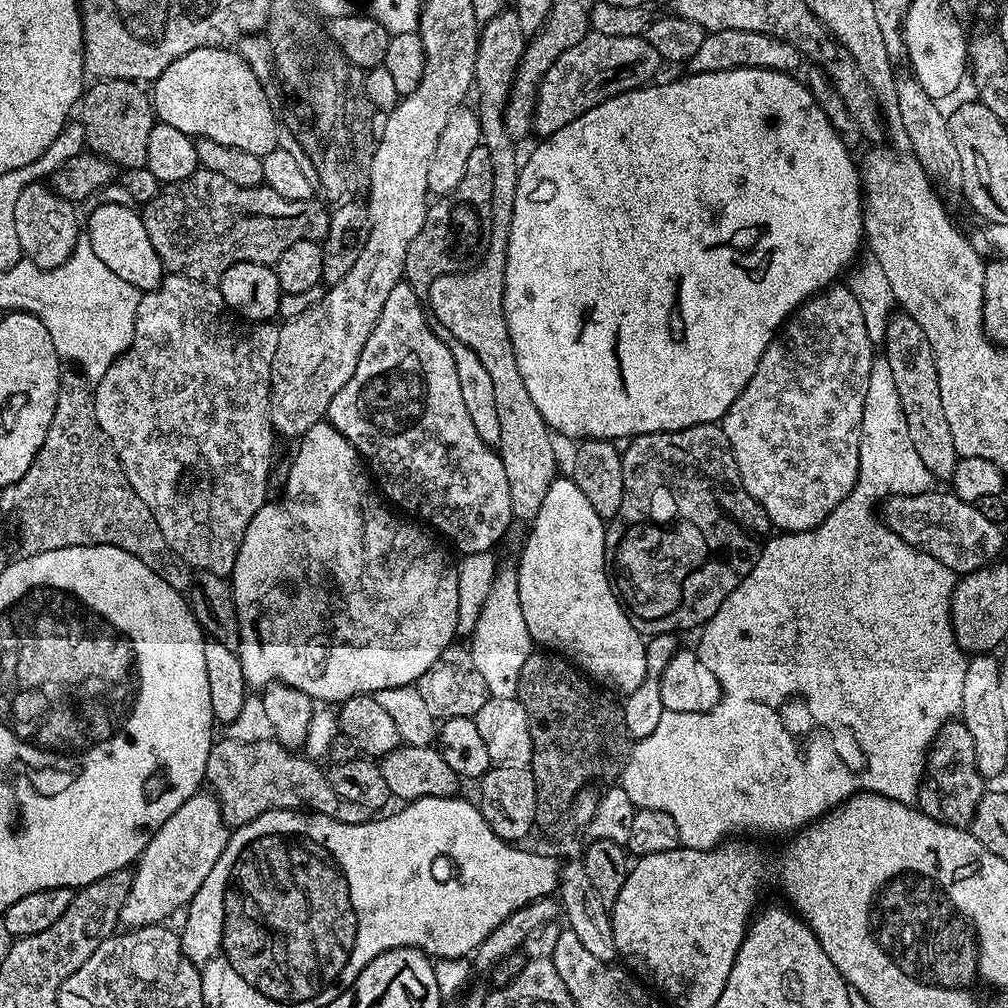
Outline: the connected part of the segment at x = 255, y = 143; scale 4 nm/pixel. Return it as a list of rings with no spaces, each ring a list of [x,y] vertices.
[[[226,46],[195,48],[175,59],[153,81],[152,88],[157,119],[187,136],[212,140],[261,158],[279,147],[279,119],[268,98],[267,87],[235,49]]]

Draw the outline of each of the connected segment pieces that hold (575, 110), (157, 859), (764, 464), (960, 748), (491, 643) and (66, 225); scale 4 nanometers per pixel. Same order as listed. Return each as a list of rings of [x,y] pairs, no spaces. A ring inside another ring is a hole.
[[[589,31],[578,46],[570,46],[570,50],[546,70],[546,78],[542,78],[536,95],[536,113],[532,119],[535,135],[550,137],[611,96],[653,83],[659,77],[656,75],[660,67],[662,61],[658,50],[654,50],[644,36],[610,38],[607,34]]]
[[[201,790],[186,802],[182,802],[182,806],[178,806],[178,810],[174,810],[174,814],[170,814],[170,818],[162,822],[162,826],[150,838],[150,842],[144,848],[144,853],[136,861],[130,894],[126,894],[126,902],[120,911],[120,924],[128,930],[147,928],[149,924],[167,921],[167,916],[172,916],[180,907],[181,911],[191,904],[202,882],[206,882],[206,874],[214,870],[214,862],[218,862],[222,850],[227,846],[229,835],[230,829],[224,823],[220,813],[220,803],[216,801],[215,795]]]
[[[837,282],[822,292],[804,301],[784,322],[778,335],[772,339],[770,346],[762,354],[758,362],[758,370],[754,370],[754,378],[746,382],[746,390],[734,398],[734,406],[724,415],[722,427],[732,447],[736,465],[746,491],[754,497],[766,510],[769,521],[777,524],[777,529],[786,532],[809,532],[822,523],[841,502],[852,493],[859,478],[859,440],[862,430],[862,410],[866,406],[866,390],[870,386],[870,366],[874,359],[874,345],[866,334],[866,318],[862,318],[862,306],[858,298],[843,283]]]
[[[965,725],[948,730],[938,758],[928,758],[928,760],[930,766],[924,766],[924,768],[930,768],[930,770],[924,770],[924,774],[930,774],[930,776],[924,776],[924,778],[930,778],[930,780],[920,781],[920,790],[916,793],[915,803],[920,811],[925,812],[930,818],[955,828],[967,829],[974,818],[974,810],[978,810],[978,802],[984,797],[986,791],[985,777],[981,776],[974,758],[974,738],[970,738],[970,730],[966,730]]]
[[[501,567],[492,583],[492,590],[482,606],[482,614],[470,637],[470,651],[482,682],[486,682],[489,696],[517,698],[520,687],[518,678],[526,658],[532,655],[534,643],[522,618],[522,602],[518,602],[518,574],[515,567]]]
[[[35,182],[26,185],[22,194],[18,194],[18,203],[14,205],[14,230],[18,234],[21,253],[40,268],[53,268],[66,262],[82,232],[81,225],[76,225],[76,212],[72,208],[75,208],[73,201],[58,195],[47,183]]]

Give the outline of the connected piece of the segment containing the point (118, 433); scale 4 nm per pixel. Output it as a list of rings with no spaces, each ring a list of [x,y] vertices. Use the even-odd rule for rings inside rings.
[[[168,274],[156,289],[143,293],[148,300],[143,296],[140,298],[132,345],[112,363],[110,370],[106,370],[101,380],[95,381],[92,401],[98,418],[98,426],[104,431],[105,438],[116,451],[116,456],[120,459],[120,465],[124,468],[130,486],[136,491],[138,498],[142,498],[142,502],[150,506],[150,514],[154,522],[158,522],[158,530],[162,530],[168,545],[178,553],[189,569],[228,578],[234,570],[234,558],[246,534],[246,526],[250,526],[250,518],[254,518],[254,514],[258,514],[260,507],[269,499],[268,471],[272,468],[274,433],[268,413],[268,399],[272,396],[273,378],[272,365],[268,363],[268,356],[274,358],[274,346],[269,339],[266,341],[260,338],[256,330],[240,332],[240,328],[232,328],[232,322],[228,324],[228,320],[220,316],[222,294],[216,296],[216,293],[220,291],[219,287],[215,287],[212,292],[204,292],[207,285],[207,283],[191,280],[185,276]],[[216,352],[228,352],[228,356],[224,356],[224,368],[216,364],[216,360],[220,360]]]

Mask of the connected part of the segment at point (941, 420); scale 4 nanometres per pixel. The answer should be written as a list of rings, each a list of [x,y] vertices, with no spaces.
[[[908,342],[883,344],[882,352],[890,362],[894,386],[898,386],[898,398],[902,398],[906,430],[910,430],[910,442],[914,442],[918,458],[922,458],[926,470],[930,470],[930,474],[937,481],[951,481],[958,457],[954,448],[954,437],[950,435],[950,425],[946,422],[946,414],[942,414],[941,391],[938,390],[938,371],[934,356],[920,356],[918,352],[914,354]]]

